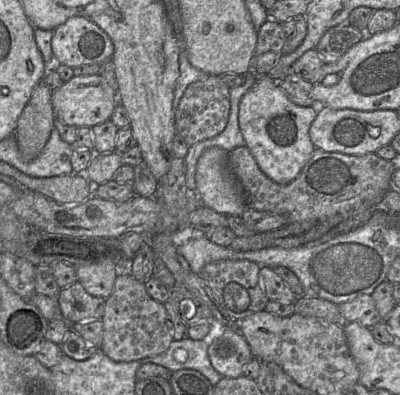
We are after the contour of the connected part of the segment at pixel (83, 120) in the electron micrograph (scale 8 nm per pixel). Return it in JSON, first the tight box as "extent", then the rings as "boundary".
{"extent":[51,74,119,128],"boundary":[[[100,74],[74,76],[52,92],[51,101],[55,117],[64,124],[76,128],[92,128],[108,121],[119,104],[116,91],[109,86]]]}

